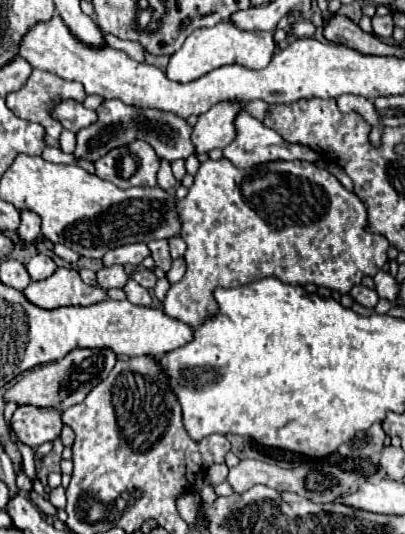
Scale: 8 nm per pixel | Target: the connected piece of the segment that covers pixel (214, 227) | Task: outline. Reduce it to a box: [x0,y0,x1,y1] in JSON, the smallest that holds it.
[162,157,388,327]

